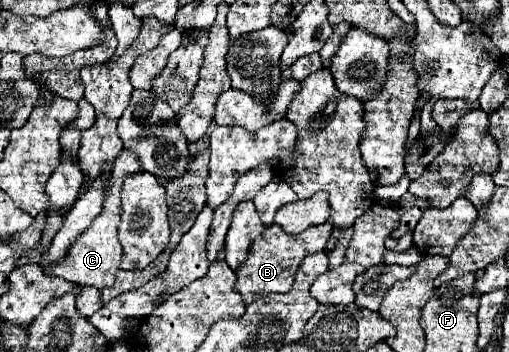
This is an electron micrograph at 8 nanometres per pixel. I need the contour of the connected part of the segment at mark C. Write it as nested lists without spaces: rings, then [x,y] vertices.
[[[123,149],[117,159],[115,159],[115,167],[113,167],[113,173],[111,173],[111,179],[107,181],[105,185],[105,201],[103,201],[103,211],[95,217],[95,221],[73,241],[73,245],[69,247],[67,255],[63,257],[63,261],[57,261],[57,263],[51,263],[47,267],[43,267],[43,273],[45,275],[57,275],[57,277],[63,277],[75,285],[93,285],[97,289],[105,289],[105,287],[111,287],[115,283],[115,273],[119,269],[119,261],[121,261],[121,243],[117,239],[117,229],[119,229],[119,217],[121,217],[121,199],[119,199],[119,193],[121,193],[121,187],[123,187],[123,181],[129,177],[129,175],[135,175],[135,173],[141,173],[139,169],[139,159],[133,151],[129,149]]]

